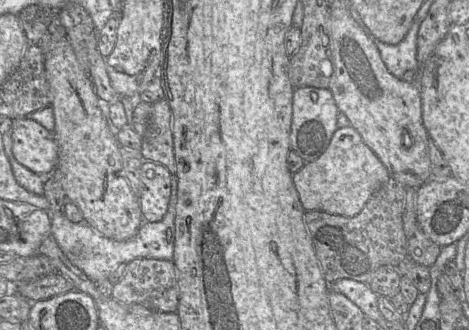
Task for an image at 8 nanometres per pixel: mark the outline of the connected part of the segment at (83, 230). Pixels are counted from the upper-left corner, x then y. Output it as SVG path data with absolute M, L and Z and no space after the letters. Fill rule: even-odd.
M171 174L171 196L164 217L158 222L144 222L137 233L125 241L116 241L101 235L87 223L71 222L64 214L55 213L51 219L51 235L68 258L88 278L95 283L108 279L121 264L137 258L173 260L175 243L175 214L177 203L177 176Z

